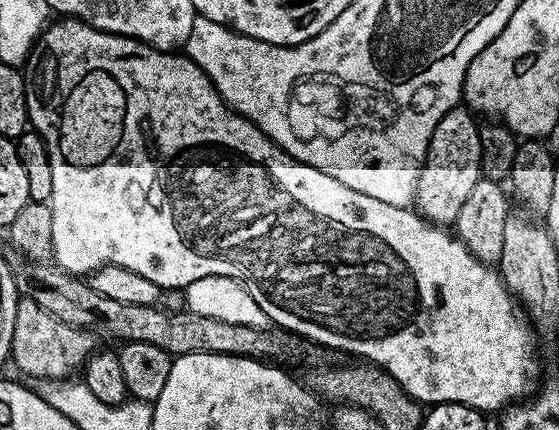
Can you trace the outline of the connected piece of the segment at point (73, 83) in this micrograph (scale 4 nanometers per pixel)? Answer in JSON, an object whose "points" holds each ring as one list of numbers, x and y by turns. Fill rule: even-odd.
{"points":[[62,17,57,21,59,23,51,22,35,42,28,60,29,66,34,66,34,76,29,76,26,93,29,126,45,141,52,165,49,205,55,264,68,274,81,277,89,276,91,271,106,263,120,265,132,269,132,273,140,273,140,277,152,281,160,289,185,289,192,281,200,281,200,277,228,277,242,284,252,301,256,301,259,312,265,318,267,315,275,328,293,331,323,348,335,347,338,351,347,351,350,354,347,356,384,368,423,405,467,403,483,413,498,413,531,394,534,378,538,375,538,359,534,356,535,328,525,310,520,309,514,296,507,291,497,270,472,257,457,235,445,226,429,223,417,210,376,201,376,197,368,197,368,193,356,193,356,189,348,189,344,181,336,181,336,177,328,177,328,173,292,158,283,147,273,143,257,123,238,114,218,94,206,71,185,54,157,51,139,39,98,31,80,19]]}

